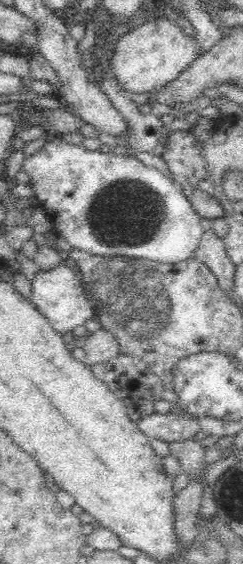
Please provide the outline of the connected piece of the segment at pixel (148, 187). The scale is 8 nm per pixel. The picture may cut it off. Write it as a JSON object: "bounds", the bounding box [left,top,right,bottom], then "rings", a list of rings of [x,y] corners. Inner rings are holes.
{"bounds":[23,143,203,265],"rings":[[[51,143],[45,145],[39,153],[25,159],[23,173],[29,173],[33,193],[47,215],[53,219],[55,229],[69,245],[89,251],[93,255],[111,255],[111,257],[131,257],[131,259],[149,259],[155,263],[177,265],[195,257],[203,229],[199,225],[201,215],[193,209],[185,191],[165,177],[159,169],[147,167],[133,153],[127,157],[99,151],[89,151],[83,145],[71,143]]]}

